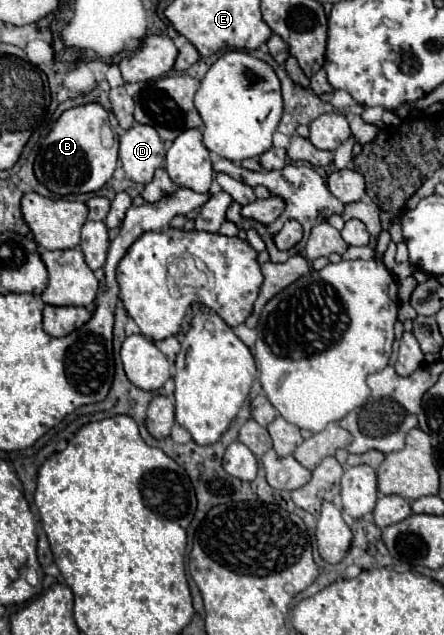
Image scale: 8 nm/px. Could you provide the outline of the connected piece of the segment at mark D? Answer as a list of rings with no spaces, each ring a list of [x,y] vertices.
[[[135,123],[119,139],[119,159],[121,159],[121,165],[125,169],[125,175],[131,181],[135,181],[135,183],[143,183],[145,185],[145,183],[149,183],[153,179],[155,169],[159,169],[163,165],[165,143],[163,143],[163,139],[159,137],[159,133],[151,125]]]

